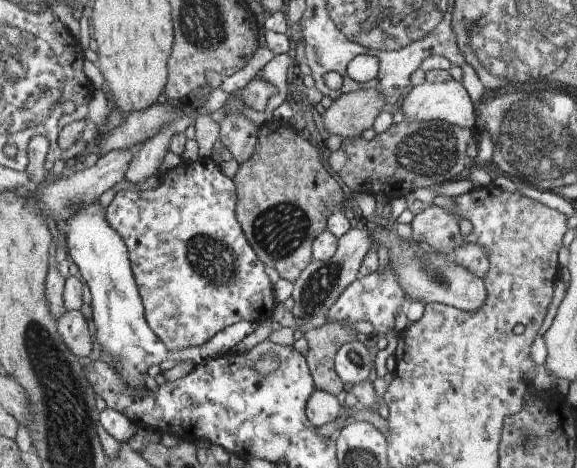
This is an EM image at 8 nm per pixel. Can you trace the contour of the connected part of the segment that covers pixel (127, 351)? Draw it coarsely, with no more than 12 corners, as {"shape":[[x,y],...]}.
{"shape":[[99,201],[61,229],[92,294],[107,362],[132,387],[163,360],[198,364],[259,326],[171,351],[150,327],[129,248]]}

